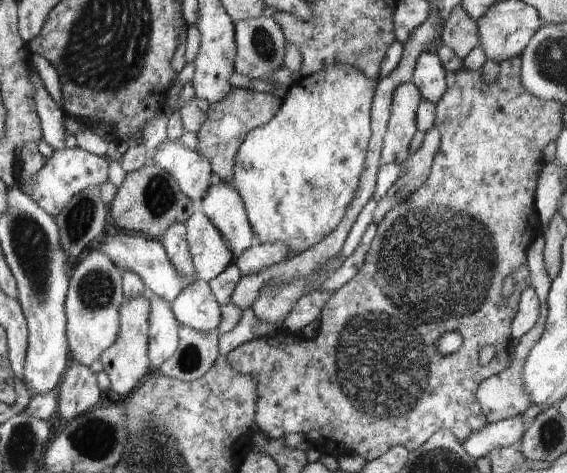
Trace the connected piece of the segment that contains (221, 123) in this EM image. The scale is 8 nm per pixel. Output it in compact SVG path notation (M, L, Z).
M232 87L229 95L222 102L209 106L206 120L197 132L199 141L196 150L210 161L211 169L222 181L231 184L234 176L235 156L242 141L251 130L268 124L274 118L280 110L281 102L282 100L272 93Z

